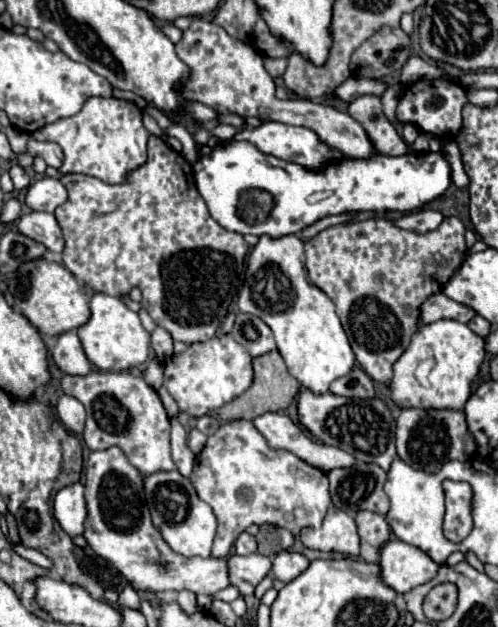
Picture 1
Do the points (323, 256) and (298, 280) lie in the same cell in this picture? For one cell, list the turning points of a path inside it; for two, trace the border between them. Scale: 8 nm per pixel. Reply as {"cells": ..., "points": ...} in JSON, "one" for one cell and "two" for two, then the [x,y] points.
{"cells":"two","points":[[305,242],[306,268],[310,280],[320,290],[326,292],[334,303],[336,314],[340,318],[340,322],[350,341]]}

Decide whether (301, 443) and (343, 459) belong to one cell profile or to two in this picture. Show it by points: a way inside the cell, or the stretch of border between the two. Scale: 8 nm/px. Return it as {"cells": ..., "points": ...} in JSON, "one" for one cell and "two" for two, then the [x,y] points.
{"cells":"one","points":[[322,456]]}

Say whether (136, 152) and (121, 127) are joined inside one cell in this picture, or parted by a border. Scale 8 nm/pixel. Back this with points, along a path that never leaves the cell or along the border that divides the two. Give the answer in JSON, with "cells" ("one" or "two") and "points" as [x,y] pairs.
{"cells":"one","points":[[129,140]]}

